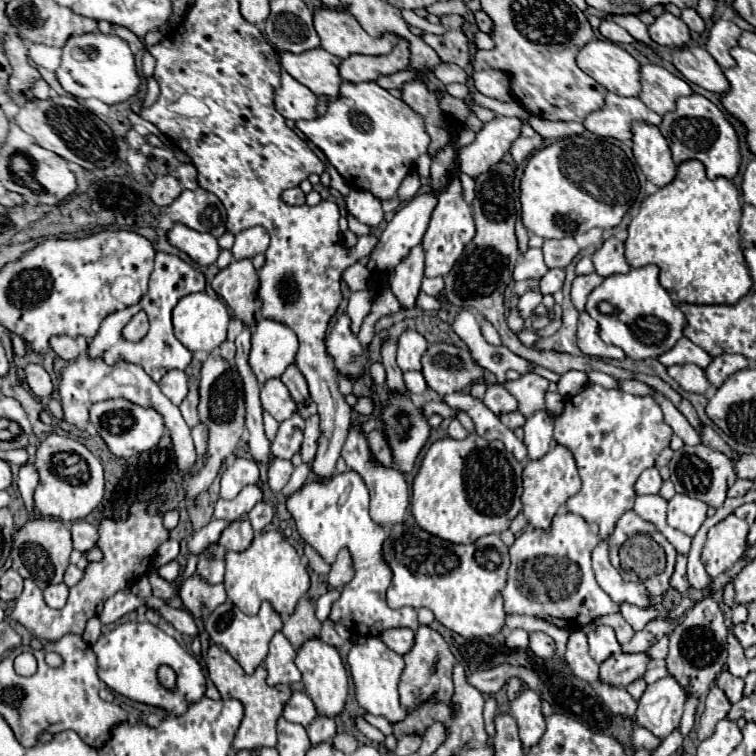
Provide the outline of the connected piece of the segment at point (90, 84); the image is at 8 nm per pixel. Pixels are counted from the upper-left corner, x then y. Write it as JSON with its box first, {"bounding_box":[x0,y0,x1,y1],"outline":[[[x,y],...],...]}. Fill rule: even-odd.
{"bounding_box":[27,32,139,104],"outline":[[[101,32],[71,36],[65,46],[45,46],[27,42],[27,56],[37,70],[53,72],[59,80],[61,88],[75,98],[99,98],[105,104],[119,104],[137,94],[139,76],[135,70],[133,54],[119,36],[105,36]],[[57,70],[57,72],[55,72]]]}

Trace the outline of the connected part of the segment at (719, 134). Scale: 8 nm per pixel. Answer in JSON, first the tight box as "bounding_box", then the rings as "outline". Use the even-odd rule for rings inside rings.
{"bounding_box":[659,94,741,180],"outline":[[[699,94],[677,98],[677,108],[663,116],[659,130],[669,140],[669,148],[675,164],[681,164],[683,160],[699,160],[705,166],[707,178],[711,180],[719,176],[733,178],[737,174],[741,162],[737,134],[729,124],[729,120],[725,118],[723,110],[719,110],[707,98]]]}

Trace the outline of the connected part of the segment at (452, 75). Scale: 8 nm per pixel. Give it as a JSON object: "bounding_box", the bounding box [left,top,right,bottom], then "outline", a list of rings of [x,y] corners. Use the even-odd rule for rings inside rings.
{"bounding_box":[435,64,469,84],"outline":[[[439,64],[439,66],[435,66],[435,76],[443,84],[451,84],[451,82],[465,84],[469,80],[469,76],[465,74],[465,70],[459,68],[459,66],[455,66],[455,64]]]}

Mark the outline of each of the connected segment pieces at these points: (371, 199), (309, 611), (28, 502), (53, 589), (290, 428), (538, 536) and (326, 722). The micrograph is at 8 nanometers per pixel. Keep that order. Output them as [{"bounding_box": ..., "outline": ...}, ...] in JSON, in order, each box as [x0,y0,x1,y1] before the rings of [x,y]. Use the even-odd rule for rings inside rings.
[{"bounding_box":[345,188,383,226],"outline":[[[353,188],[345,198],[345,202],[347,202],[347,210],[367,226],[377,226],[383,220],[381,202],[371,192]]]},{"bounding_box":[283,598,321,648],"outline":[[[301,598],[295,612],[285,620],[283,626],[283,634],[287,636],[287,640],[293,644],[293,648],[299,648],[305,640],[319,636],[319,626],[321,622],[315,618],[315,610],[313,604],[309,602],[309,598]]]},{"bounding_box":[17,464,35,512],"outline":[[[33,464],[21,466],[17,486],[19,486],[19,492],[25,500],[25,506],[29,508],[29,512],[33,512],[33,490],[35,490],[35,466]]]},{"bounding_box":[43,582,69,608],"outline":[[[63,582],[61,584],[51,584],[43,590],[45,604],[51,606],[51,608],[63,608],[65,602],[67,602],[67,594],[69,594],[69,588]]]},{"bounding_box":[271,414,303,458],"outline":[[[293,414],[289,420],[279,424],[279,430],[271,442],[271,452],[275,458],[291,458],[295,452],[299,452],[303,442],[303,418],[299,414]]]},{"bounding_box":[503,512,619,630],"outline":[[[565,512],[553,518],[549,530],[525,530],[509,548],[511,566],[503,602],[507,614],[527,614],[551,624],[565,620],[565,630],[579,630],[603,614],[613,614],[619,606],[597,586],[591,570],[591,550],[601,542],[583,518]]]},{"bounding_box":[307,714,335,744],"outline":[[[317,714],[317,718],[307,726],[307,736],[309,736],[311,744],[331,740],[335,736],[335,720],[329,716]]]}]

